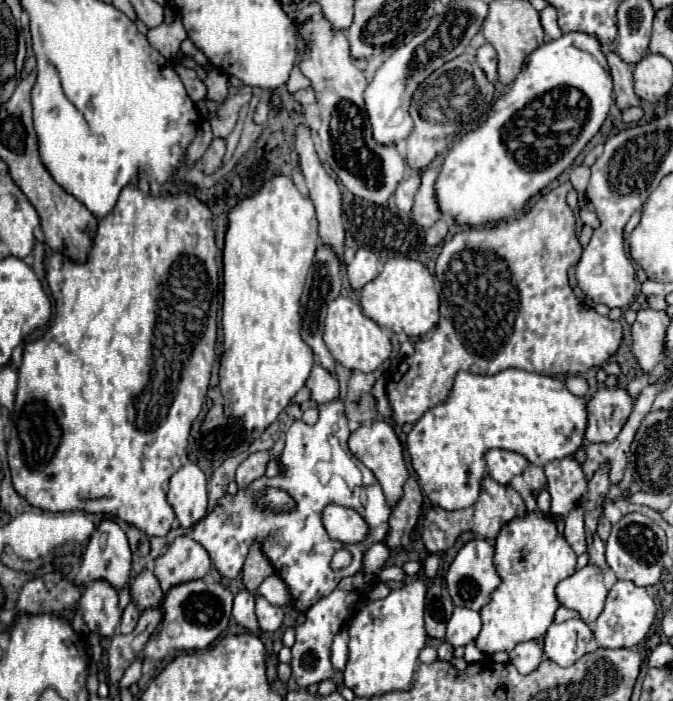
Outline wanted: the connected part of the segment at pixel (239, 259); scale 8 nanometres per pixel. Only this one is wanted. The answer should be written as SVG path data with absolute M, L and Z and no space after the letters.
M287 175L263 181L253 197L239 199L229 211L223 247L223 357L219 389L225 399L225 415L243 421L247 431L265 431L305 385L315 363L311 347L301 339L299 299L319 243L315 207Z

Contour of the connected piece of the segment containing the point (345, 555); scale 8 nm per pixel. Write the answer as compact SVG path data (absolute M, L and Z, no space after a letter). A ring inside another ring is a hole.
M340 549L335 552L331 560L331 567L333 569L341 569L350 565L352 556L346 549Z

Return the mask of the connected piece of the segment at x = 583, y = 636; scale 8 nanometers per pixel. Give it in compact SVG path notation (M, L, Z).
M569 619L565 623L553 623L545 633L545 655L559 667L569 667L581 659L587 651L587 643L593 639L589 625L581 619Z

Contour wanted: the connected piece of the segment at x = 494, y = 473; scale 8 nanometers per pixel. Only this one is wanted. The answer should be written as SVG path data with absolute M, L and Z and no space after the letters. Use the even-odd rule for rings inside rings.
M491 449L485 453L485 461L487 461L487 471L489 475L499 483L499 485L509 485L509 481L515 475L521 475L525 471L525 467L529 465L529 461L513 451L505 451L505 449Z

